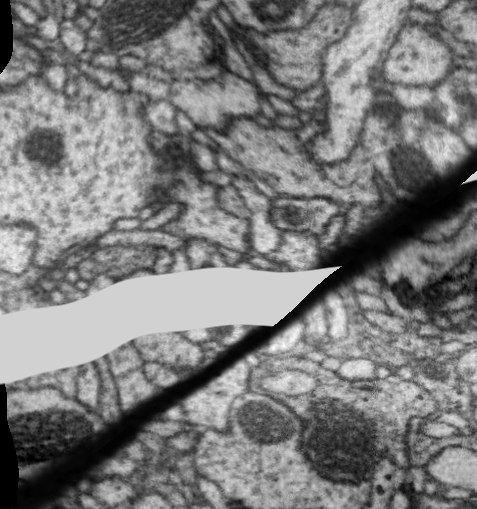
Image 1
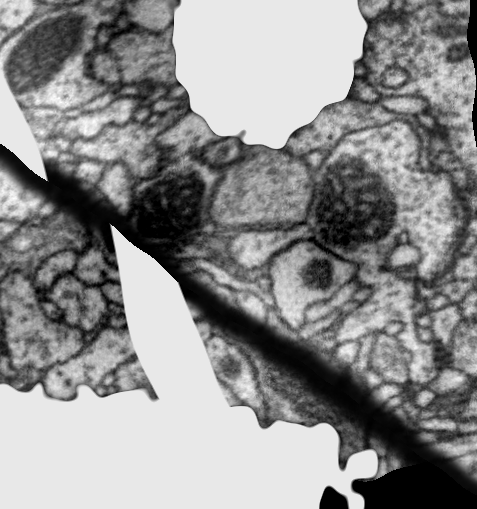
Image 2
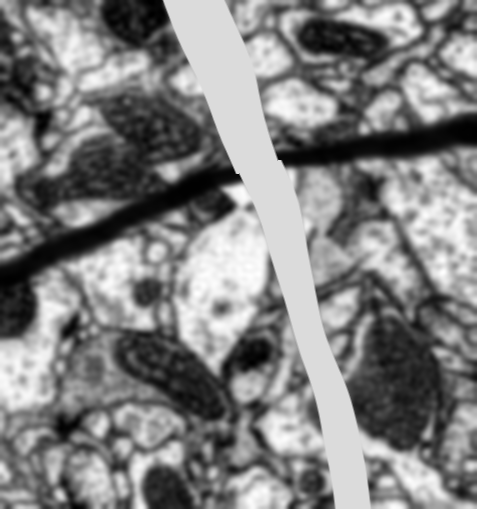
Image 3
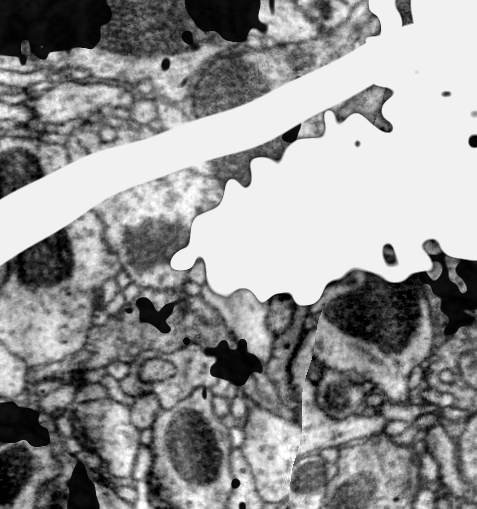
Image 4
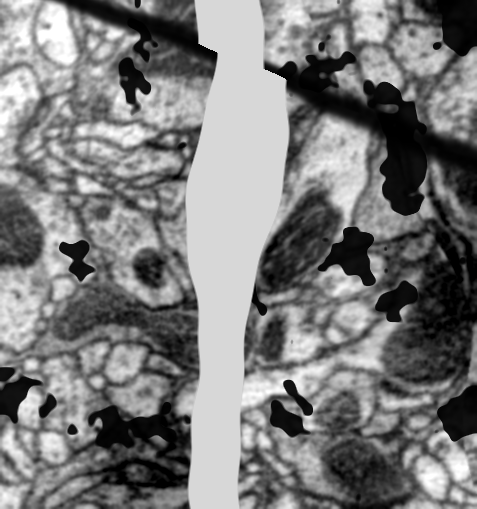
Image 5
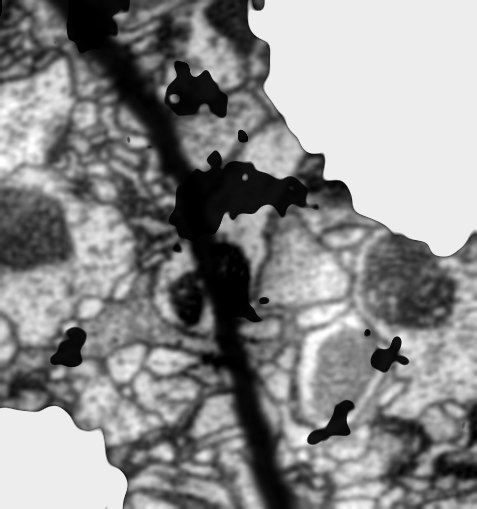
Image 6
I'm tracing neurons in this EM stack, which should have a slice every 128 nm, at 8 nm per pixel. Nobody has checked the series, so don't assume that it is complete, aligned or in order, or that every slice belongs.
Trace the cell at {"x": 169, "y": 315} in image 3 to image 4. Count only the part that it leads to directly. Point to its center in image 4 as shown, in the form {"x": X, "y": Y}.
{"x": 198, "y": 273}

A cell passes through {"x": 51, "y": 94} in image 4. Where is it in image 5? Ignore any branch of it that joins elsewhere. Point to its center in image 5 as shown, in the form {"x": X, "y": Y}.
{"x": 143, "y": 161}

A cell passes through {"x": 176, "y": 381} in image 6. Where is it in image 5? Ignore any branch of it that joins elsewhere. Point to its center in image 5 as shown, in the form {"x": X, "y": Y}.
{"x": 142, "y": 399}

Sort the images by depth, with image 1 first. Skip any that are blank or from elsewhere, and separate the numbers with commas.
1, 2, 6, 5, 3, 4

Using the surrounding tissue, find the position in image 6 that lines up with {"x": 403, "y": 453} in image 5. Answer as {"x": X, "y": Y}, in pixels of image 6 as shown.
{"x": 310, "y": 501}

